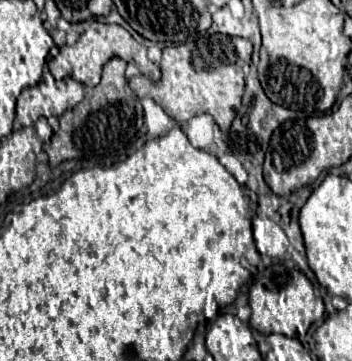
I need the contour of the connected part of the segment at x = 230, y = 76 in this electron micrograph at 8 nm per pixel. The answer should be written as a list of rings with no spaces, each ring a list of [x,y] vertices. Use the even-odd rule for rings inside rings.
[[[204,35],[198,41],[172,45],[162,51],[160,81],[154,83],[150,78],[140,75],[131,78],[129,86],[139,99],[152,97],[176,121],[188,121],[194,115],[208,113],[214,117],[222,131],[228,131],[244,93],[242,57],[250,57],[250,51],[252,45],[246,39],[234,39],[228,35]]]

